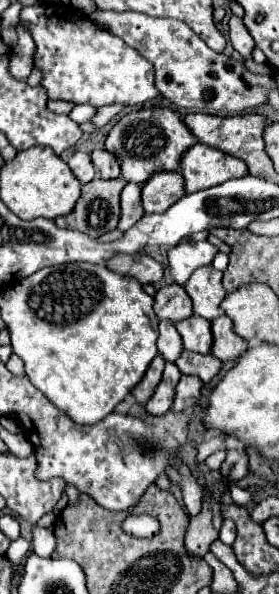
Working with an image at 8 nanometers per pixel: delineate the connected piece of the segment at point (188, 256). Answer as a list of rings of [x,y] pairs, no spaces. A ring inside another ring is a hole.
[[[207,240],[177,244],[169,250],[169,272],[173,280],[183,286],[197,268],[211,264],[217,252],[217,246],[213,246]]]

